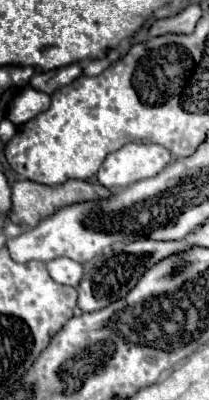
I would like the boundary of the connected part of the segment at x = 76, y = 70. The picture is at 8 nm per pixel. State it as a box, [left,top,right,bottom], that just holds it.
[31,64,83,94]

